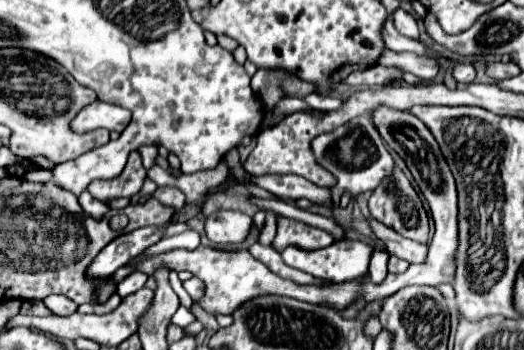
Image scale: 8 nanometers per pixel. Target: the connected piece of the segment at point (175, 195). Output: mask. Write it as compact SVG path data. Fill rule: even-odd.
M158 187L156 193L154 193L154 197L156 197L160 203L164 203L164 205L174 207L176 213L178 213L178 211L182 209L182 205L186 203L184 193L182 193L180 189L176 189L176 187Z

